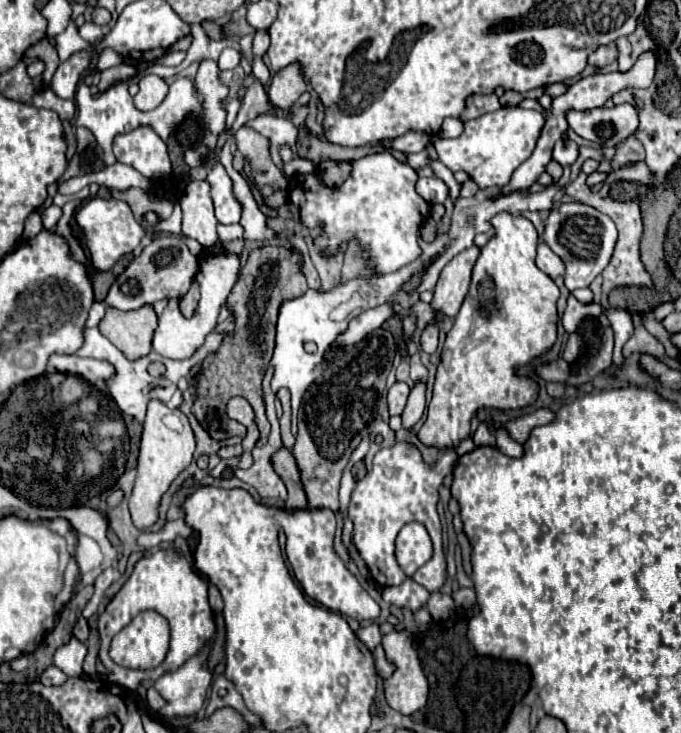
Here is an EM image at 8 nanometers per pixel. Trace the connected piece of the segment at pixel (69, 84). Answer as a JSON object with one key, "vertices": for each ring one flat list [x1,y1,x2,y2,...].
{"vertices":[[92,49,78,53,70,57,66,63,60,63,54,77,52,77,52,89,62,99,74,99,76,85,80,81,80,75,88,69,88,63,92,59]]}

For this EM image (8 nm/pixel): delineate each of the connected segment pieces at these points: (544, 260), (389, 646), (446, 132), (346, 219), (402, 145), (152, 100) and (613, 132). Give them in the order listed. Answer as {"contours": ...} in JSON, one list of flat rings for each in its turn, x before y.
{"contours":[[[540,243,538,245,538,255,536,255,536,265,540,271,544,271,548,277,556,279,560,275,564,275,564,263,562,259,546,245,546,243]],[[402,631,402,633,390,633,390,635,384,635,382,637,382,645,384,645,384,653,386,653,386,659,396,665,396,671,392,673,392,677,384,679,384,695,386,695,386,701,392,709,400,711,402,715,412,715,414,711,418,711,420,707,426,705,426,697,428,697,428,681,422,673,422,667,420,667,420,659,418,659,418,653,414,651,412,647,412,639,410,639,410,633]],[[448,117,440,129,440,137,458,137,464,131,464,123,456,117]],[[388,151,382,153,372,153,368,157,362,157,358,161,352,161,352,173,350,177,340,185,340,187,326,187,322,185,322,181,318,179,316,173,308,173,308,175,300,175,296,177,296,181,290,183,288,195,290,201,294,205,300,207,300,219,304,221,304,225,308,229,312,227,324,227,324,233,320,237,316,237,316,245,328,245,332,249,336,249,342,241,350,241,352,237,358,237,362,247,366,249,366,253,374,259,374,269,382,271,382,273,390,273,400,269,402,265,418,259,422,255,422,249,418,245,418,229,422,225,422,221,430,215,430,205,418,195,415,189,418,175,416,171,408,167,404,163,400,163,396,157,392,157]],[[408,131,408,133,404,133,404,135,396,137,396,139,384,139,384,141,380,141,380,145,396,149,396,151,402,151,402,153,418,153,428,143,430,143,430,137,424,135,424,133,418,133,418,131]],[[144,75,140,81,138,81,138,95,134,97,134,105,140,109,140,111,150,111,150,109,156,109,166,93,168,93,168,85,162,77,158,75]],[[630,103,570,111,568,125,586,141,604,147,618,147,638,129,638,111]]]}

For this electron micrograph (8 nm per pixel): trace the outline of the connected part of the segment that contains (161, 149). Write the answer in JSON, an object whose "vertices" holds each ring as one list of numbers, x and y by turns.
{"vertices":[[148,125,116,135,112,149,120,163,138,169,150,181,170,177,170,159,166,143]]}

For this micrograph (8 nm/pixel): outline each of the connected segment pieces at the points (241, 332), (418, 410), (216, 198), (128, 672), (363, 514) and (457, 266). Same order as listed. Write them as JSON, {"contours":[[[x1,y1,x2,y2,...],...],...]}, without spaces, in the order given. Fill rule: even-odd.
{"contours":[[[260,247,250,253,246,265,240,271,240,279,236,287,230,293,230,299,226,305,234,313,234,331,226,337,226,341,220,345,216,353,212,353,200,367,198,373,198,389,204,391,200,399,194,403,192,413,196,419,206,427,206,431,216,437,244,437,246,429,238,421,232,421,226,417,224,407,230,397,240,395,244,397,254,413,256,423,266,417,264,413,264,401,262,401,262,377,268,367,268,361,272,357,272,345,274,345,274,327,276,327,276,315,280,301,288,297,298,297,308,289,306,277,302,273,302,253,288,247]],[[418,381,418,383,410,389,408,403,406,403,406,409,404,409,404,413,402,413,402,421,404,421,404,427,406,427,406,429,410,429,410,427,424,415,424,409,426,409,424,393,426,393,426,385,424,385,422,381]],[[216,163,214,169,208,173,206,181,212,185,212,201,216,209,216,219,220,223,238,223,242,217,242,205,236,201,232,193,232,181,226,169]],[[160,549,152,555,144,555,136,565,128,581,120,587,120,591,112,597,112,601,106,605,104,613,98,617,98,633,100,633,100,661,108,671,108,681,122,685,126,689,138,689,138,685,144,679,156,681,164,673,180,669,190,657,198,655,208,641,214,639,216,627,214,627,214,617,212,609,208,605,208,583,194,571,192,563,178,551,166,551],[144,609,154,609,160,615,164,615,170,623,170,651,162,665,148,669,148,671,134,671,134,669,124,669,116,665,108,657,108,645,122,627,130,623,130,619,136,617,136,613]],[[396,443,390,449,382,449,376,453,372,461,372,469,364,479,360,479,354,487,348,515,354,523,354,545,362,559,366,561,370,575,376,583,384,585,400,585,406,579,406,573,400,569,394,555,394,539,398,531,412,521,422,523,434,543,436,559,430,561,430,569,418,569,418,583,422,583,430,593,438,591,446,581,446,561,442,553,442,525,436,511,438,505,438,487,444,477,454,471,458,463,456,451,446,451,438,459,436,467,430,469,420,453,408,443]],[[472,245,470,249,464,249,460,255,456,255,440,273,440,279,434,289,432,307,440,311,442,315,454,317,470,289,470,275,472,267,480,255,480,247]]]}

